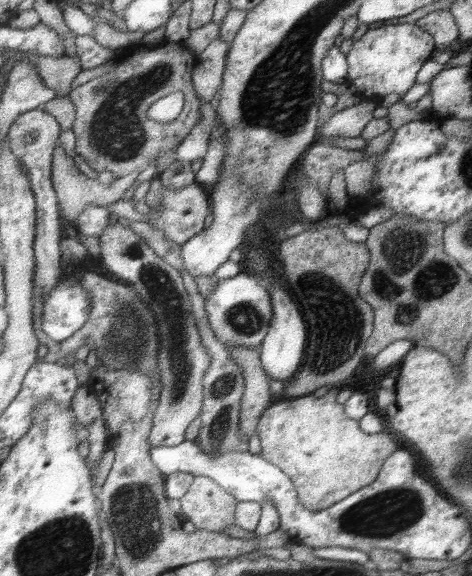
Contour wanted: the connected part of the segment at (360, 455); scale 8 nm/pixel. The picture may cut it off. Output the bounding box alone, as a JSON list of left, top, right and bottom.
[256,388,396,512]

